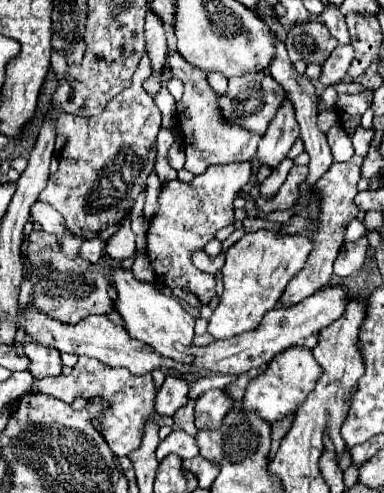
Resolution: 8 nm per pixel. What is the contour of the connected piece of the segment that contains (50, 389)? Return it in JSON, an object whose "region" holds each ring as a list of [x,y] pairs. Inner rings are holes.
{"region":[[[81,356],[77,360],[77,364],[73,366],[73,372],[69,376],[53,376],[53,378],[35,380],[31,386],[31,392],[55,396],[63,402],[73,402],[77,396],[85,398],[87,402],[93,402],[95,398],[103,398],[103,402],[109,402],[107,410],[101,414],[101,418],[99,418],[99,422],[95,422],[95,426],[99,426],[99,432],[103,432],[103,438],[107,440],[107,444],[111,446],[115,456],[127,456],[129,452],[139,448],[141,436],[143,436],[143,426],[149,418],[153,418],[161,426],[172,427],[174,424],[171,418],[159,416],[153,408],[157,392],[155,392],[151,374],[131,376],[131,374],[127,374],[125,368],[111,368],[103,362],[99,362],[95,358],[87,358],[87,356]]]}

